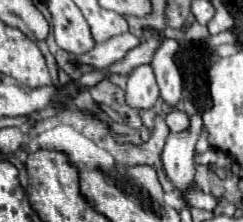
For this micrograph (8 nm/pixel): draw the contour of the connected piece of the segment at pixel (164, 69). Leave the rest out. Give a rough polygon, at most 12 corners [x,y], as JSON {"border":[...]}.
{"border":[[166,38],[152,70],[160,96],[174,108],[182,78],[174,62],[178,42]]}

